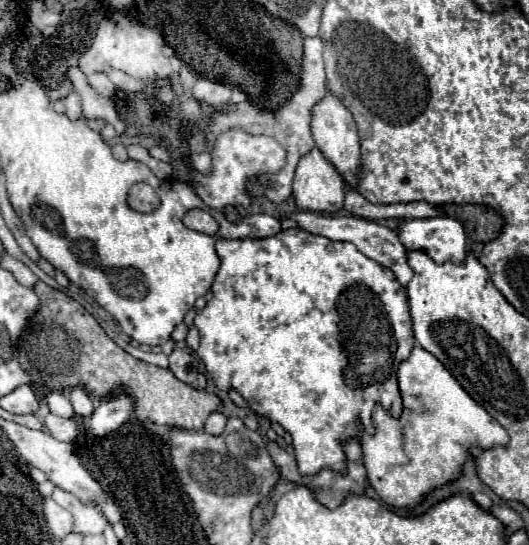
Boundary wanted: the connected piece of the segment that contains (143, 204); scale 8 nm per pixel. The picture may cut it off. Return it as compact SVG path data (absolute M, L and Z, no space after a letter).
M136 183L132 185L130 193L128 193L128 205L134 209L134 211L140 211L140 213L150 213L154 211L158 205L160 205L160 199L156 195L156 191L146 185L146 183Z

